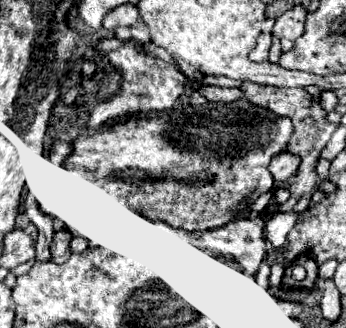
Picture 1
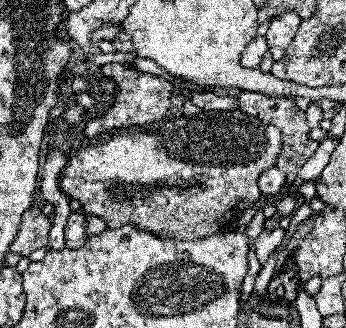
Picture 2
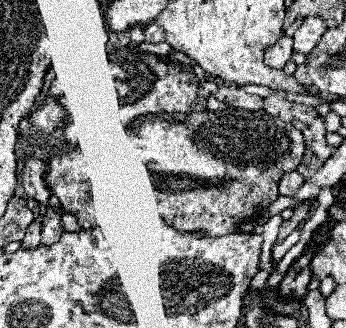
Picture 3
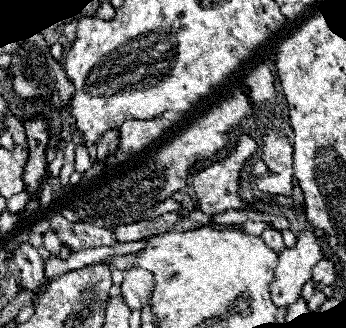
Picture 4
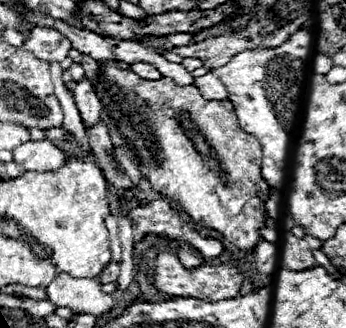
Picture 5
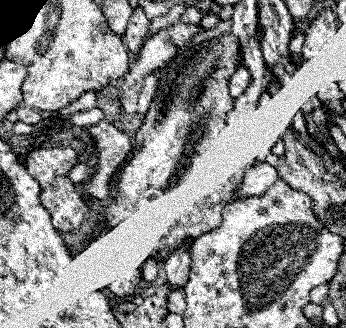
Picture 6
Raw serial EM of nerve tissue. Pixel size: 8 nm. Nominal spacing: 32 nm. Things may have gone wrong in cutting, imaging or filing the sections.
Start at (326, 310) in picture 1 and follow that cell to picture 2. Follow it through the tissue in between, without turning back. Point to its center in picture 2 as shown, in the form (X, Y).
(312, 322)

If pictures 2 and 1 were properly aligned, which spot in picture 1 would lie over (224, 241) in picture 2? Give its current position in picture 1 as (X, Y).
(237, 227)

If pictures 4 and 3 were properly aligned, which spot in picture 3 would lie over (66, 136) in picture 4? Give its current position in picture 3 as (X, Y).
(273, 255)

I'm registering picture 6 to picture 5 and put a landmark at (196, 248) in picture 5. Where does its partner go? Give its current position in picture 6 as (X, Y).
(90, 177)

